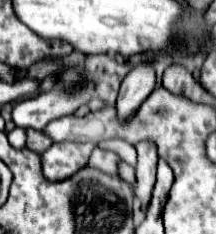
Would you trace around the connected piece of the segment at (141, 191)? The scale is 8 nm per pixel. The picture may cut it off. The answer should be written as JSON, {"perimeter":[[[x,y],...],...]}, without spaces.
{"perimeter":[[[143,141],[137,145],[137,167],[135,167],[135,195],[139,199],[139,209],[141,213],[149,205],[153,185],[155,185],[155,169],[157,169],[157,149],[153,143]]]}

